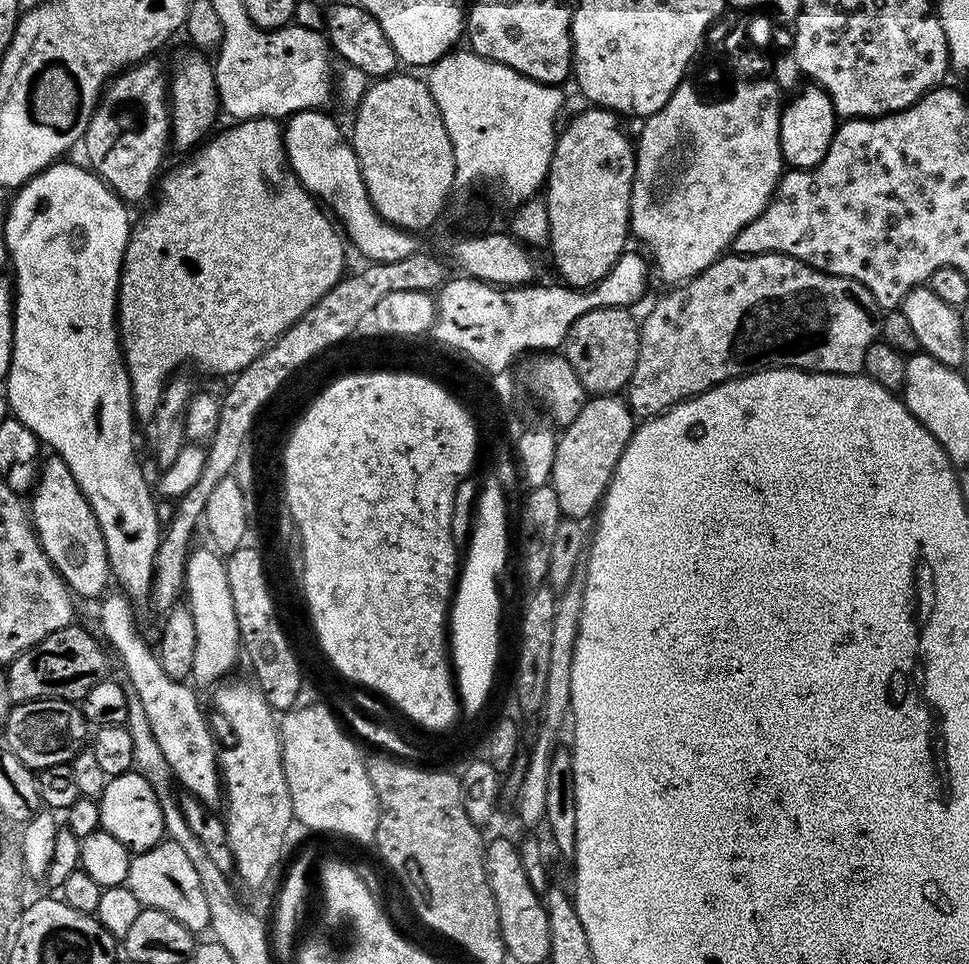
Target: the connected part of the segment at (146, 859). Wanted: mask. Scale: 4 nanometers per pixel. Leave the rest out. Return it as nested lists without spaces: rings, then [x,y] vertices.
[[[165,839],[147,848],[144,852],[135,853],[128,861],[128,878],[126,886],[138,898],[140,905],[154,910],[162,910],[170,914],[170,918],[178,918],[182,926],[186,926],[193,934],[200,934],[200,931],[207,929],[210,925],[210,906],[206,906],[206,894],[202,891],[202,882],[198,882],[198,870],[194,870],[194,862],[182,851],[174,841]]]

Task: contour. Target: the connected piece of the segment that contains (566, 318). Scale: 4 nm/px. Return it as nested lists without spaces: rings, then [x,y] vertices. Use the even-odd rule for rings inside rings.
[[[626,250],[599,284],[590,288],[570,288],[563,282],[529,282],[523,286],[506,286],[504,296],[500,296],[497,285],[481,280],[472,284],[476,292],[468,292],[468,304],[472,304],[472,308],[480,308],[480,316],[476,316],[472,324],[476,324],[476,336],[484,336],[484,340],[504,340],[504,344],[508,344],[508,363],[512,366],[523,352],[547,354],[559,349],[570,334],[570,326],[574,326],[582,314],[590,314],[590,310],[631,309],[648,288],[648,272],[650,276],[649,261],[647,264],[638,253]],[[504,304],[508,304],[508,320],[504,320],[504,312],[500,312]]]

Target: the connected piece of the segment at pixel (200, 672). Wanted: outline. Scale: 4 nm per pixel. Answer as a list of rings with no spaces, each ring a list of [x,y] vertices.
[[[193,547],[188,553],[188,565],[184,570],[184,588],[188,599],[186,604],[191,609],[194,630],[197,631],[197,645],[194,646],[194,662],[191,679],[200,684],[215,685],[221,678],[227,677],[227,672],[236,664],[236,659],[241,659],[242,645],[240,643],[240,631],[238,630],[238,618],[234,614],[234,598],[230,598],[230,582],[228,581],[228,566],[222,559],[221,553],[211,547]]]

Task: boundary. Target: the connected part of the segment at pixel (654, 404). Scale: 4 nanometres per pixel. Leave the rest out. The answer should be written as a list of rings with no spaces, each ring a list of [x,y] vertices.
[[[765,252],[763,256],[738,256],[725,254],[715,260],[706,270],[702,270],[693,280],[686,280],[677,284],[645,314],[644,320],[639,321],[640,349],[638,362],[634,366],[634,374],[628,380],[626,399],[632,415],[636,418],[651,418],[681,404],[683,400],[691,400],[694,396],[701,396],[708,389],[718,384],[725,384],[738,376],[748,376],[752,372],[763,372],[765,368],[798,368],[802,372],[829,372],[835,376],[855,376],[863,373],[866,362],[866,352],[872,343],[878,340],[880,332],[880,316],[882,310],[874,302],[874,294],[862,286],[862,282],[854,282],[850,278],[831,276],[825,272],[817,272],[806,264],[801,264],[791,256],[783,256],[777,252]]]

